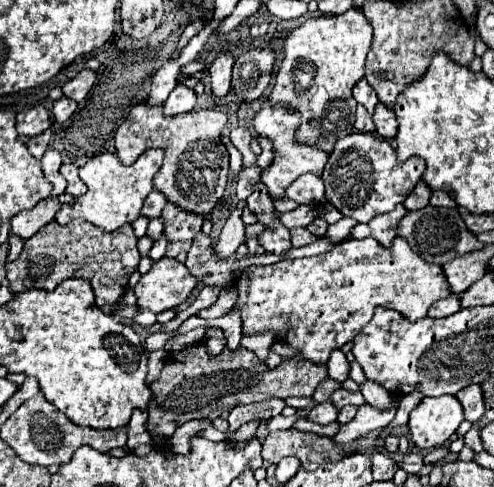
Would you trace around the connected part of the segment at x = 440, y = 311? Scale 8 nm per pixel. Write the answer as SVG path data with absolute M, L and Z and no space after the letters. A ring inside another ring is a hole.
M452 294L444 300L438 300L430 310L428 310L428 316L430 318L446 318L446 316L452 316L460 310L460 296L458 294Z

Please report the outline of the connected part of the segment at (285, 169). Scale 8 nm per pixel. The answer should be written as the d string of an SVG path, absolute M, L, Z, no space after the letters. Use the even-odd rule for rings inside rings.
M266 98L262 102L262 108L258 110L258 114L252 120L254 130L258 132L258 136L268 138L272 142L272 152L274 152L274 160L268 168L262 170L262 182L268 186L268 192L272 198L282 198L284 196L284 188L296 180L298 176L312 172L312 174L322 174L326 162L328 162L328 154L324 150L318 150L316 146L306 146L300 144L296 140L296 130L300 126L300 114L298 110L290 108L290 106L272 106L272 102Z

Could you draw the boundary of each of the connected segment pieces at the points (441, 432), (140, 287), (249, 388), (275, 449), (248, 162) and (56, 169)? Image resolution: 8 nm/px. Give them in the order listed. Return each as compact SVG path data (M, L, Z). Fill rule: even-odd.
M426 396L410 412L410 438L418 448L436 448L450 440L464 420L462 406L456 396Z
M164 256L154 262L146 274L142 274L134 288L134 294L140 308L158 314L168 308L180 306L190 296L196 282L198 280L194 280L190 270L186 270L182 262Z
M204 342L194 344L190 348L184 348L170 358L166 356L164 368L160 372L160 378L150 384L152 390L152 400L148 406L148 430L152 434L168 436L174 434L176 426L188 422L188 420L214 420L222 416L222 412L230 412L238 404L250 404L250 402L262 402L268 398L290 398L290 396L312 396L316 386L328 378L326 366L314 366L314 362L298 362L298 358L284 358L280 366L270 368L266 362L262 362L252 350L246 348L236 348L230 350L228 346L212 356L208 354L208 348Z
M276 430L262 442L262 458L266 462L278 464L286 456L296 456L306 470L316 470L322 462L336 462L348 452L356 452L356 446L338 448L328 436L300 430Z
M238 126L230 130L230 140L232 144L240 150L240 154L244 156L244 166L252 166L254 164L254 152L250 150L250 130L246 126Z
M48 148L42 156L42 172L44 176L54 184L54 190L52 190L52 196L60 196L64 194L66 190L66 180L64 176L60 174L60 166L62 166L62 154L54 148Z

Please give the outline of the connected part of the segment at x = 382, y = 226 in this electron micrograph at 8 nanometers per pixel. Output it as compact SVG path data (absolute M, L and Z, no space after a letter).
M398 204L390 214L384 214L376 220L372 220L370 224L358 224L354 230L352 230L352 238L376 238L382 246L390 246L392 240L396 238L396 228L398 228L398 222L402 220L402 216L406 214L408 210L404 208L404 204Z

